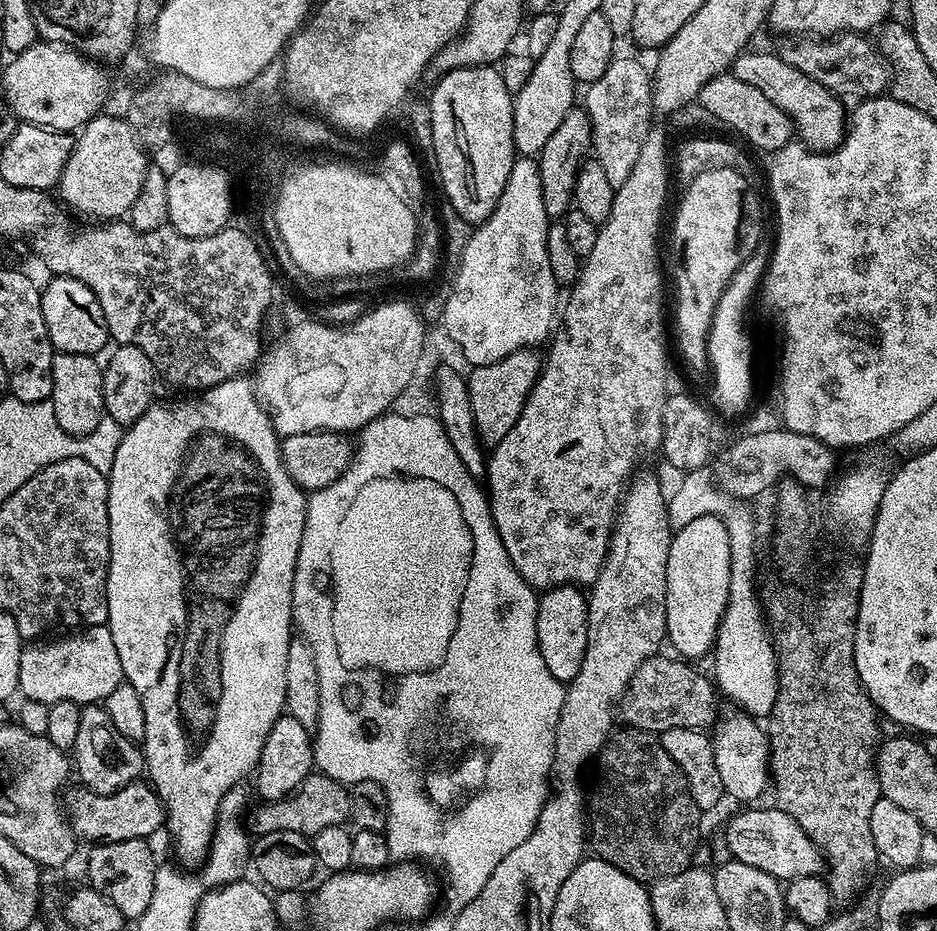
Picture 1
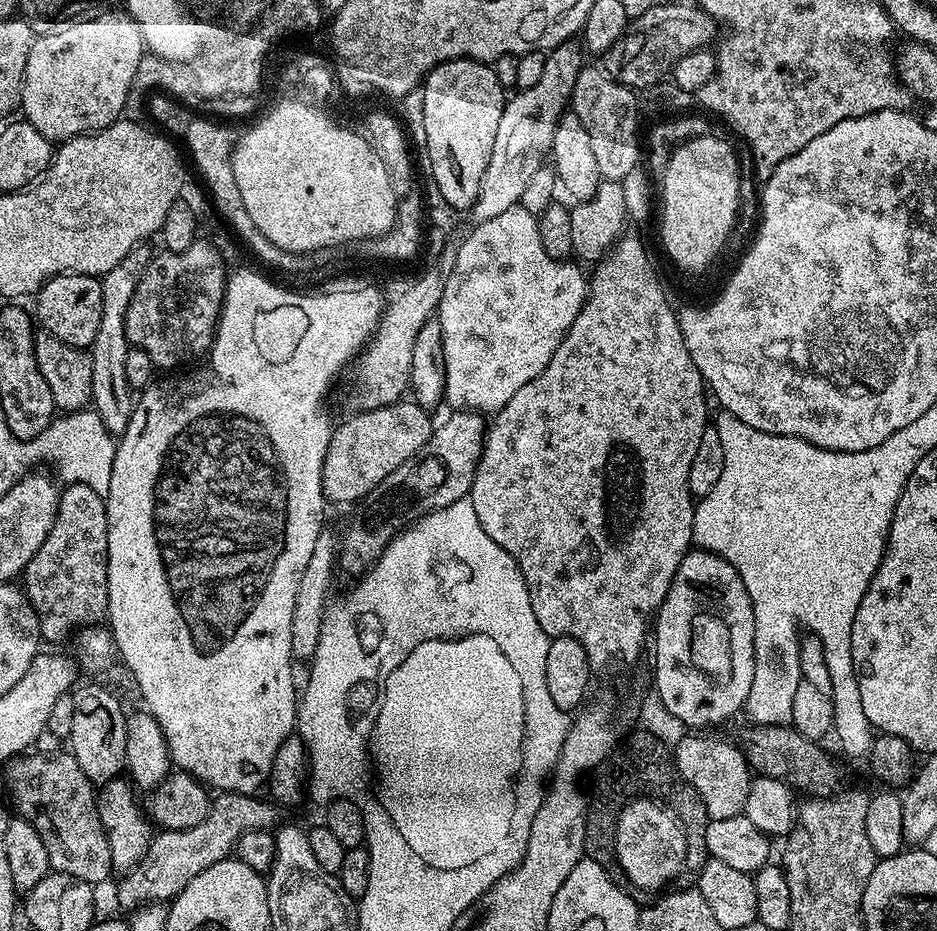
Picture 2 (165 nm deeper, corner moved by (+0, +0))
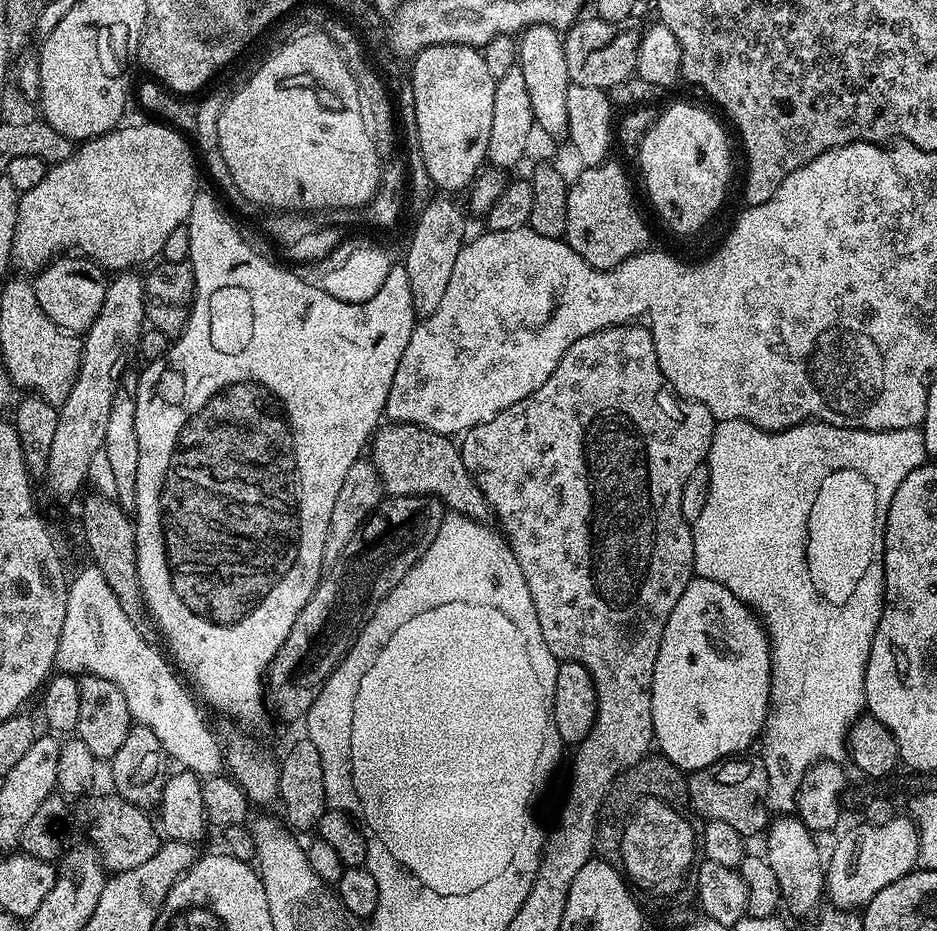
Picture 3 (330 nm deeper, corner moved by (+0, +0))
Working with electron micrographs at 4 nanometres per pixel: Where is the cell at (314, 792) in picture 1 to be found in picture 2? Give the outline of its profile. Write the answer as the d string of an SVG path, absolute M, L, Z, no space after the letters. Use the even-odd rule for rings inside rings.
M220 792L219 795L209 803L208 813L202 822L189 828L169 828L160 830L153 835L152 845L146 850L146 854L141 858L139 864L131 869L123 877L120 884L120 904L127 910L135 909L137 906L147 905L149 902L171 902L176 899L176 895L186 887L202 870L214 866L214 862L222 862L233 855L238 838L250 830L258 830L265 826L272 826L277 823L277 805L272 802L263 804L259 800L259 795L246 792Z

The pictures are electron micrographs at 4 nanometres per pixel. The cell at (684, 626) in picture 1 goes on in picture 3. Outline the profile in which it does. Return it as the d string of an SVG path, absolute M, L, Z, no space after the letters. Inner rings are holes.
M692 579L682 590L678 606L666 622L652 683L652 734L659 755L685 774L720 760L739 757L761 739L772 703L772 646L763 623L753 609L726 586L713 580Z

